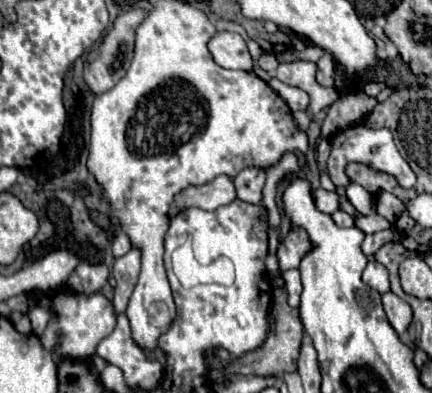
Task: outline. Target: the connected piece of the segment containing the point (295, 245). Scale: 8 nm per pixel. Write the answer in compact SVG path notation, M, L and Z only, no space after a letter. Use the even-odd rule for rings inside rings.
M290 229L290 235L282 239L278 247L278 263L280 271L288 271L300 265L300 257L308 251L308 239L300 229Z

